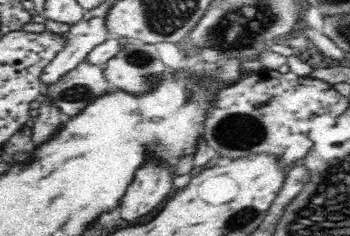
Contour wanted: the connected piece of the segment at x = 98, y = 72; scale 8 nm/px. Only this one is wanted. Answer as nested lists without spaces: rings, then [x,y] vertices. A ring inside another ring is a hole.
[[[84,60],[76,69],[66,73],[62,81],[48,87],[46,96],[60,106],[60,110],[71,118],[84,111],[100,95],[113,90],[106,79],[104,66]]]

